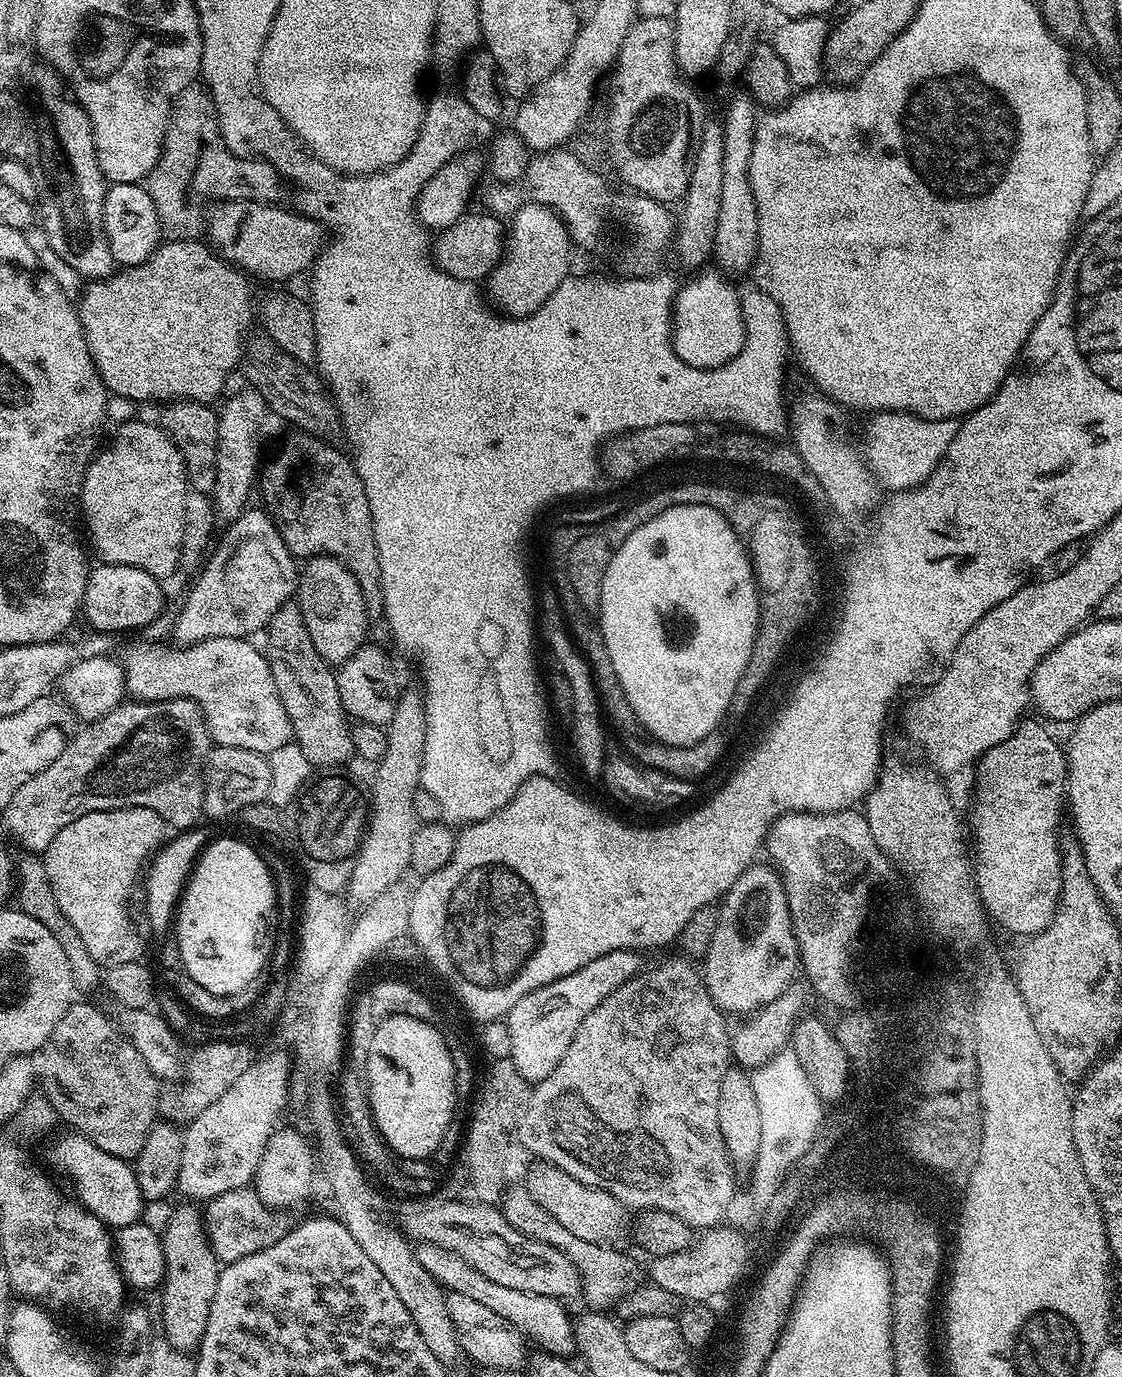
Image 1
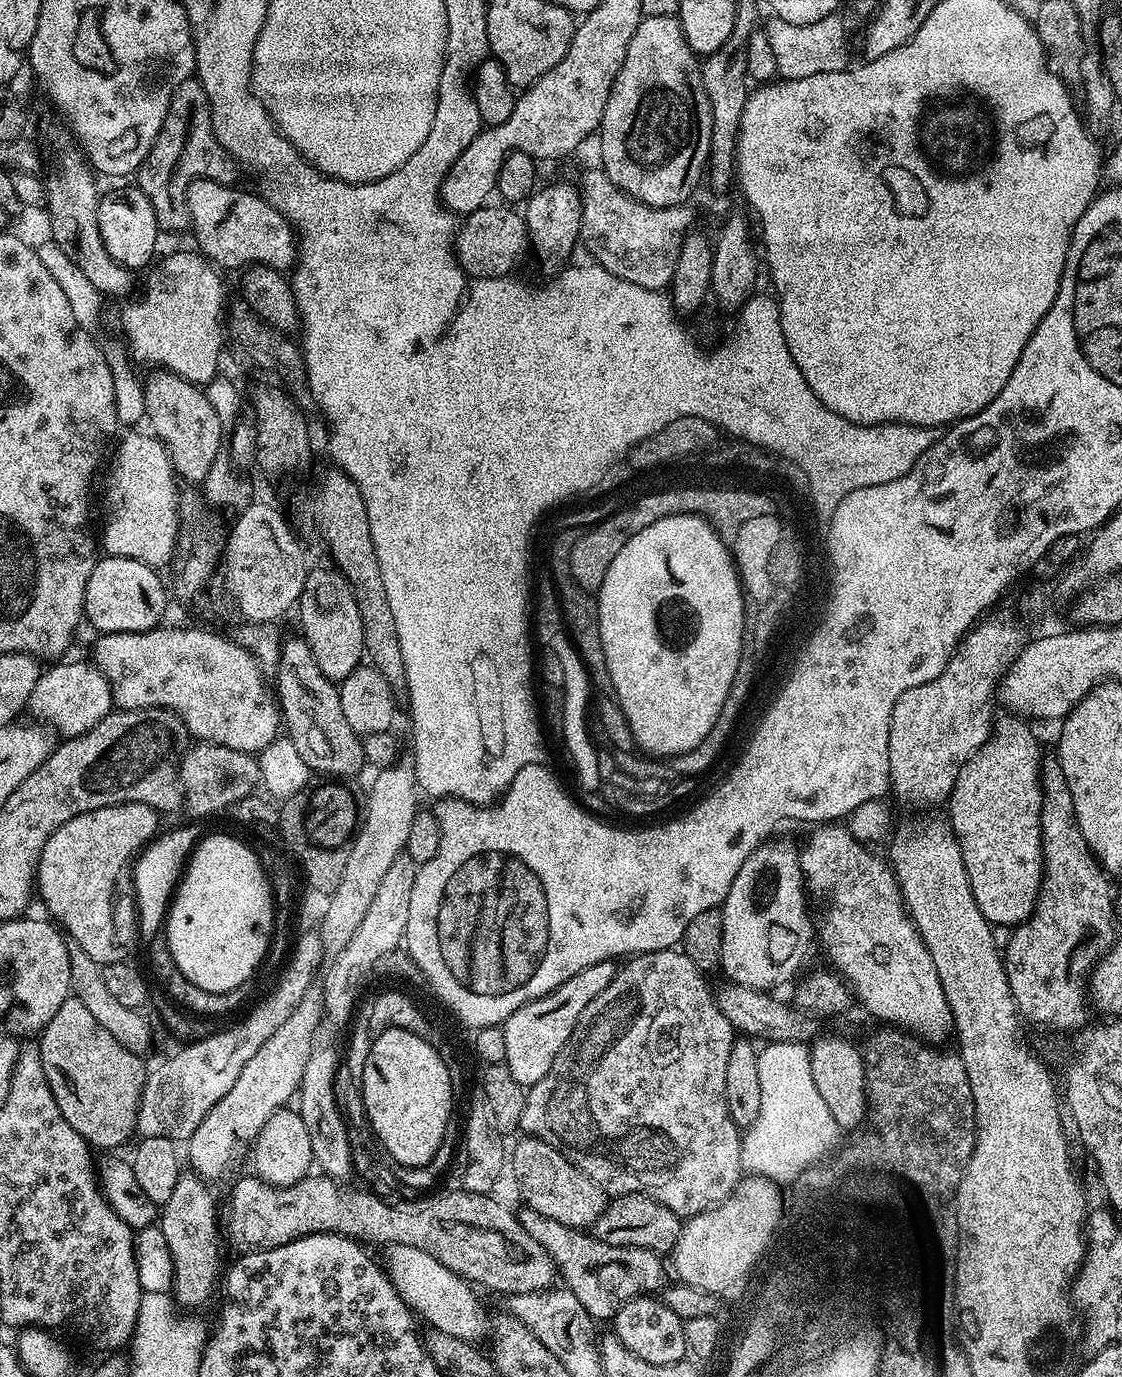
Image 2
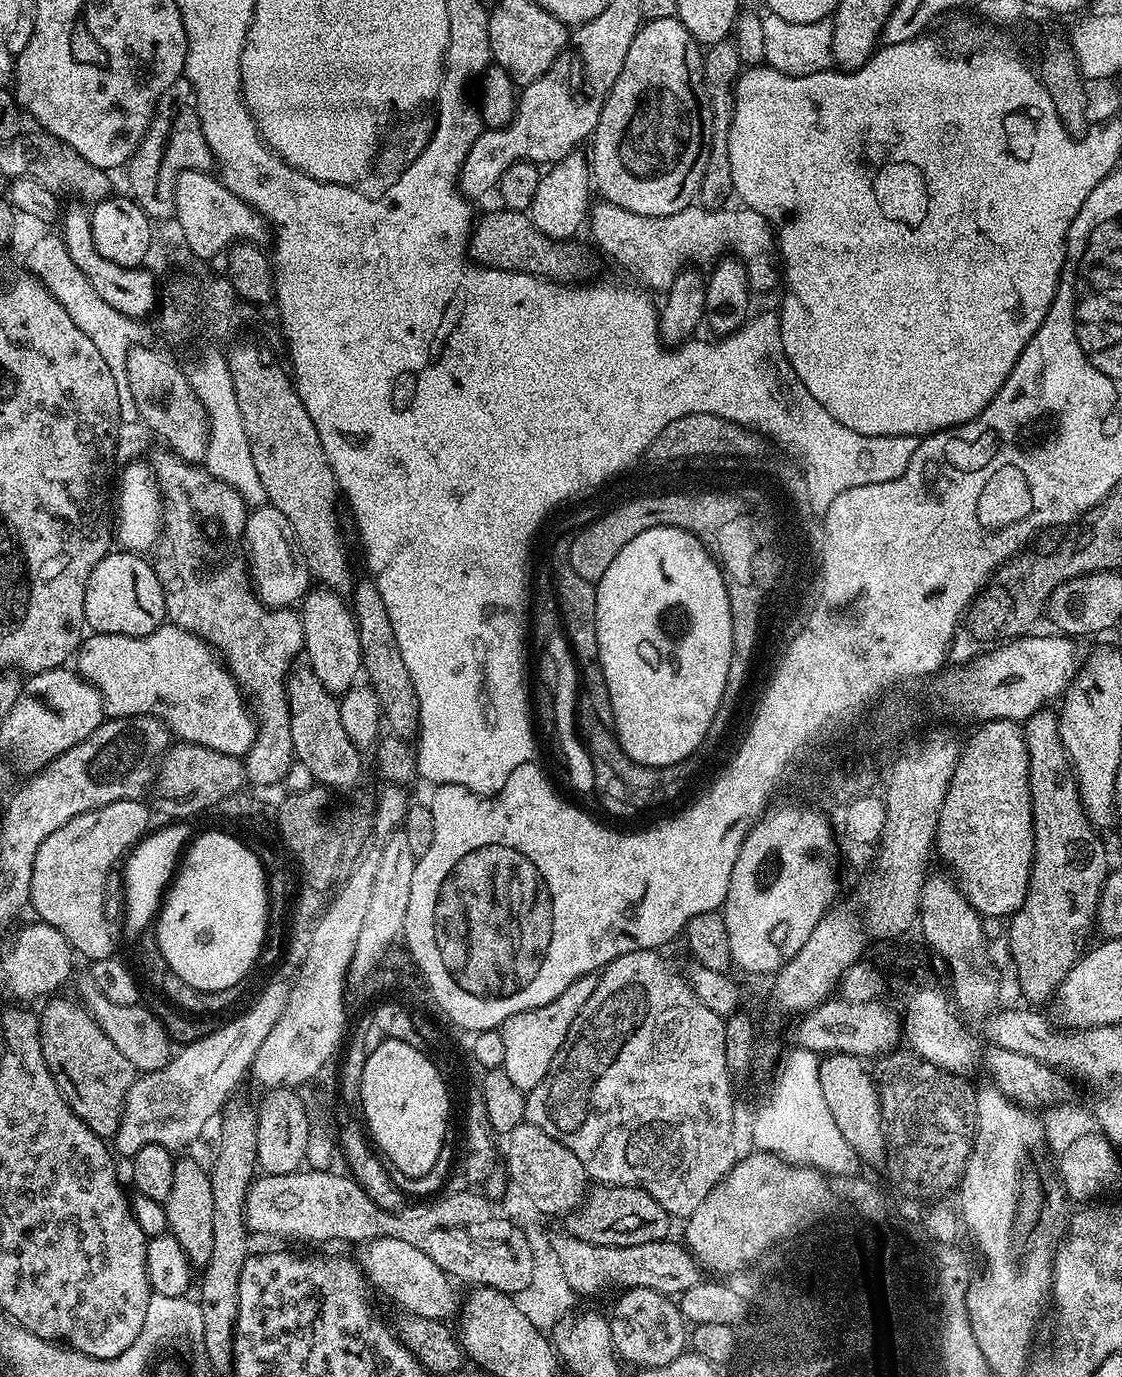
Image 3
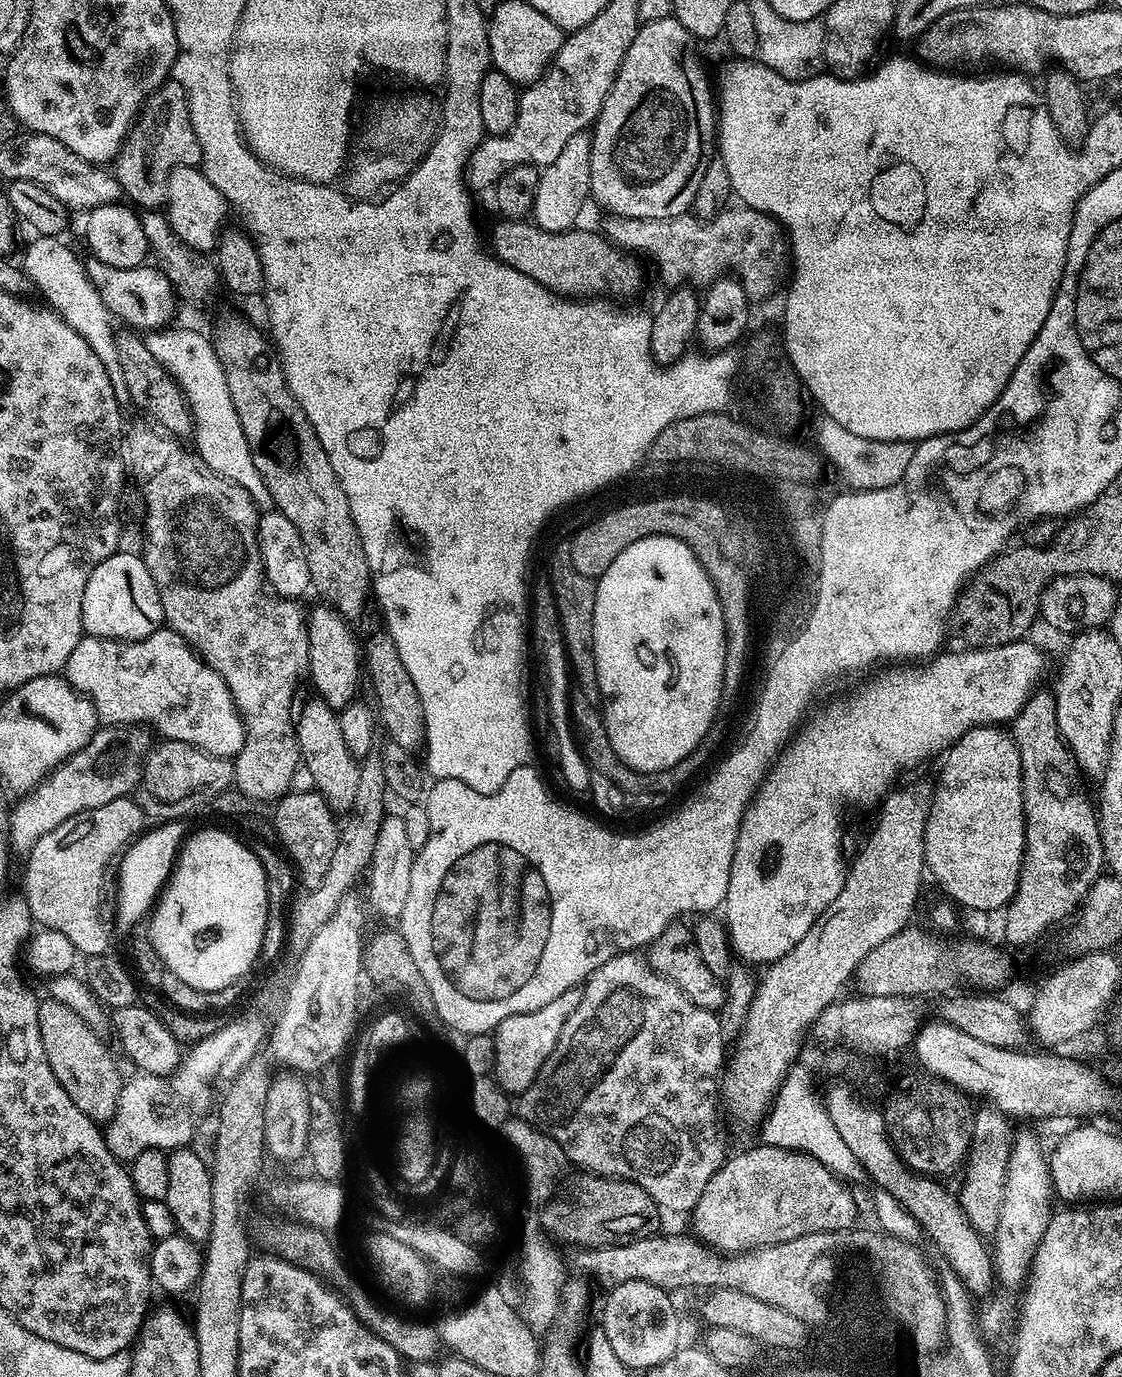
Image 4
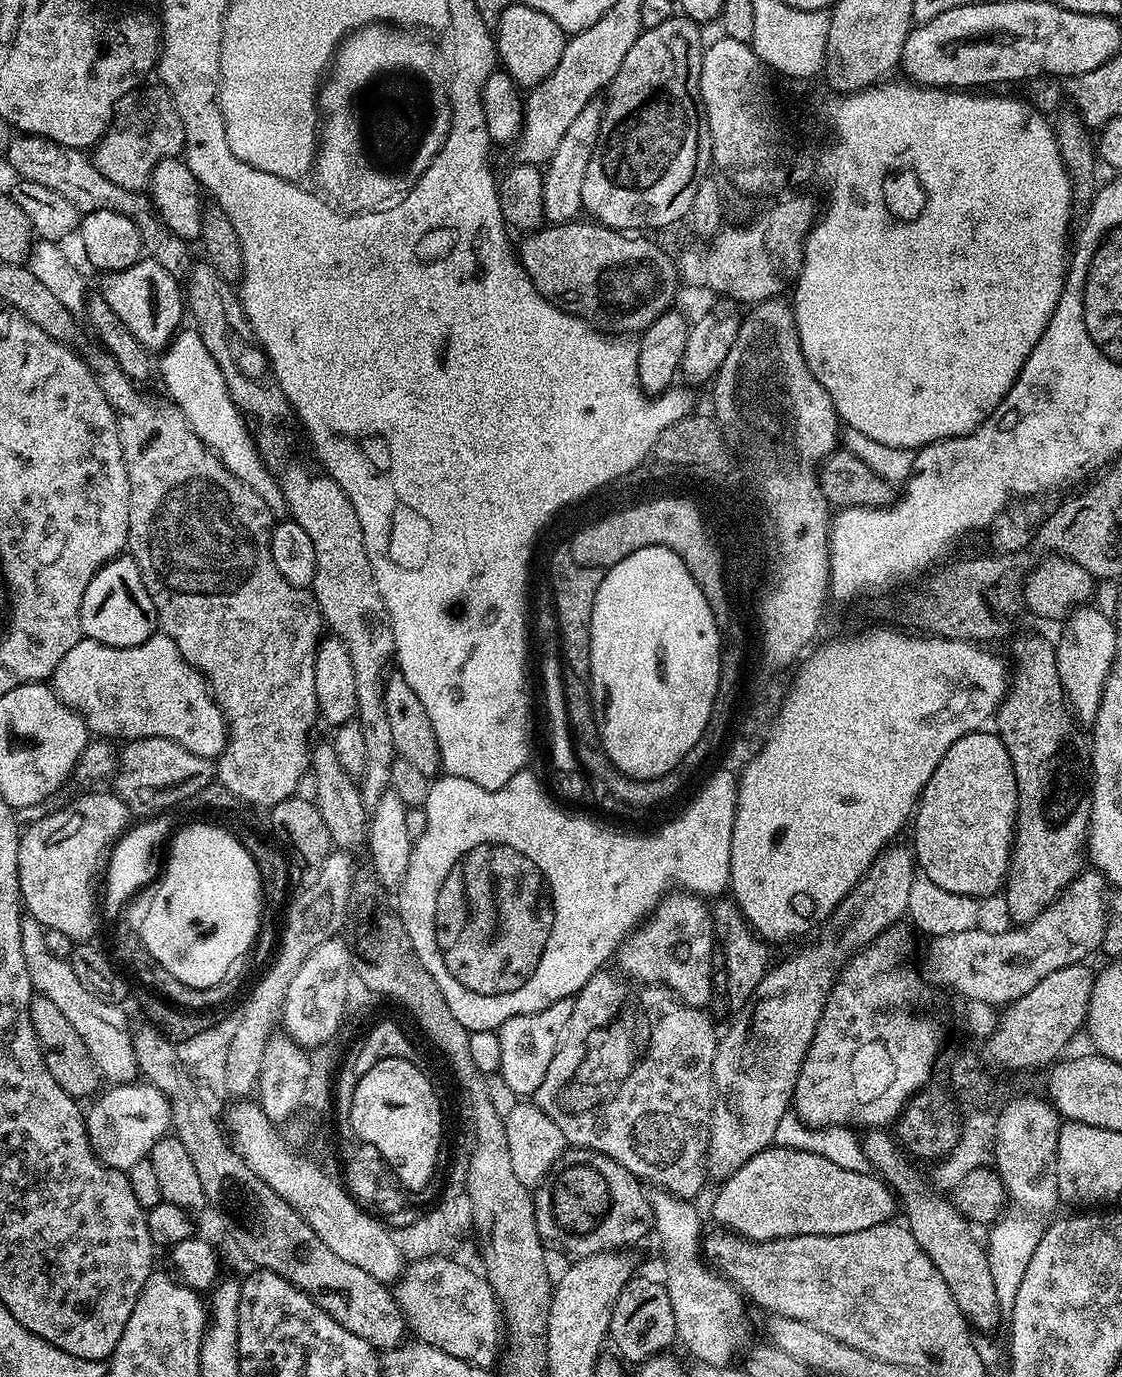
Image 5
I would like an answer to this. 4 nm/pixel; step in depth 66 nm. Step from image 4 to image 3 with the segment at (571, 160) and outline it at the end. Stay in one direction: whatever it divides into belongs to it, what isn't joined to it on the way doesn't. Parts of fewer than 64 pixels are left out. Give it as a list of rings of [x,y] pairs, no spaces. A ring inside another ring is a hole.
[[[575,150],[569,153],[568,156],[563,156],[560,161],[551,165],[541,175],[538,182],[538,190],[534,194],[534,202],[530,209],[533,228],[538,229],[542,234],[546,234],[551,240],[557,242],[568,242],[573,239],[572,236],[580,228],[580,223],[587,221],[590,216],[590,199],[588,195],[593,195],[594,181],[590,175],[590,160],[587,155],[584,156],[580,150]]]

